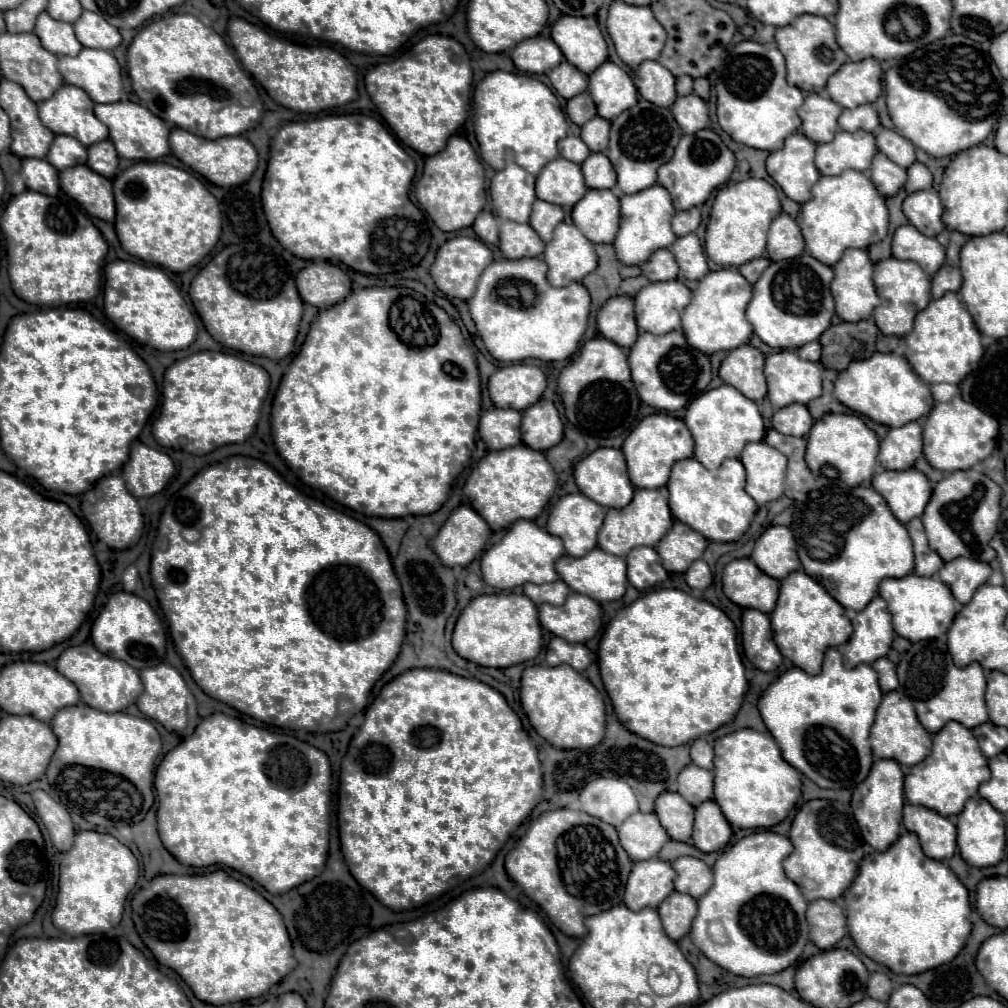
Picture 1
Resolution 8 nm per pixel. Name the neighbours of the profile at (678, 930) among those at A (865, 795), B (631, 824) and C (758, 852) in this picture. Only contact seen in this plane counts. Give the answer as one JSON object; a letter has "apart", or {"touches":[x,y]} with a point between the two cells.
{"A":"apart","B":"apart","C":{"touches":[694,917]}}

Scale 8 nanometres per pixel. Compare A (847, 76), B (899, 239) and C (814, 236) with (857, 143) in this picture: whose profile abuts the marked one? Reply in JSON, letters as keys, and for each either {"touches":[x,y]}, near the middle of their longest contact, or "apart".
{"A":"apart","B":"apart","C":{"touches":[844,171]}}

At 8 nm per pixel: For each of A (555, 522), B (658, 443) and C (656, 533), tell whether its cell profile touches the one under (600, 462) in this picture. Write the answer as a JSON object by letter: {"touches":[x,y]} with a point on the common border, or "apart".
{"A":{"touches":[592,499]},"B":{"touches":[627,468]},"C":{"touches":[625,506]}}

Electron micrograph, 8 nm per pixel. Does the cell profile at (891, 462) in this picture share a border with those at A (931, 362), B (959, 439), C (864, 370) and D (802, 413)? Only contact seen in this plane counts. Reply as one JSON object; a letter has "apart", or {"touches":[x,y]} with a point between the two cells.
{"A":"apart","B":{"touches":[922,438]},"C":{"touches":[904,423]},"D":"apart"}

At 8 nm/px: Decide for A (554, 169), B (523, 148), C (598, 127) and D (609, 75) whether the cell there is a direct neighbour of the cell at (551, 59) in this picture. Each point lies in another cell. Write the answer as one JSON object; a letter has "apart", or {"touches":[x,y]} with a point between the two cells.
{"A":"apart","B":{"touches":[530,74]},"C":"apart","D":"apart"}

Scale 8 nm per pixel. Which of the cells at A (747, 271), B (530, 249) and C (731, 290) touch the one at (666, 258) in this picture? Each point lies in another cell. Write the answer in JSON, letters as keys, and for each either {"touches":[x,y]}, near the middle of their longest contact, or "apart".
{"A":"apart","B":"apart","C":"apart"}

